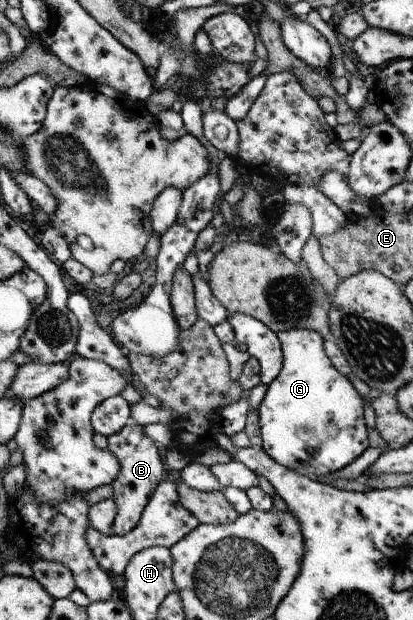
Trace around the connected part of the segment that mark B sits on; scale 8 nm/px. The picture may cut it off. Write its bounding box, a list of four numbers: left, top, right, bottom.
[107,422,167,536]

